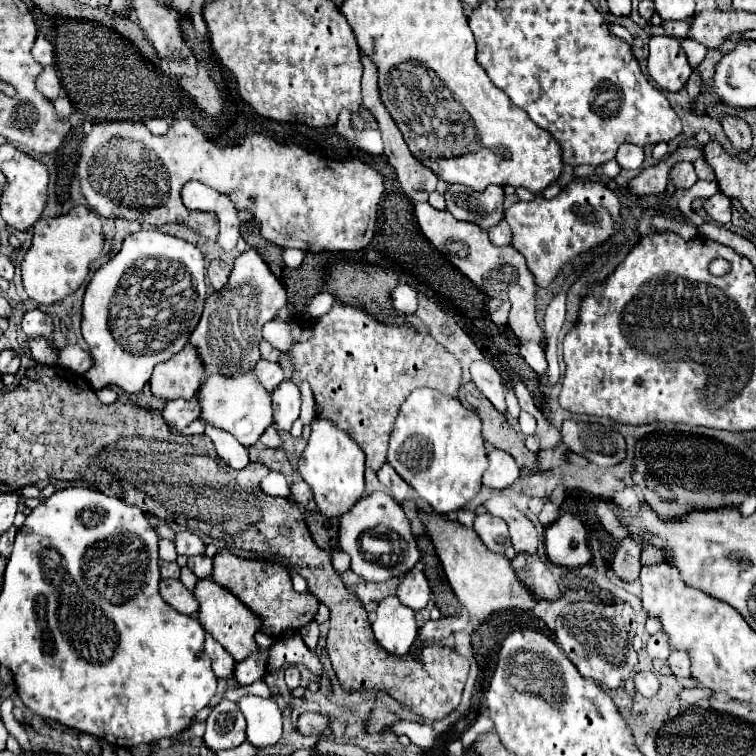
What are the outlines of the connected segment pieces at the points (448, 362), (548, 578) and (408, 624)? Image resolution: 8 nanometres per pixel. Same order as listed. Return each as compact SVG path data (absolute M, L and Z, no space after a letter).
M336 299L332 309L316 321L314 337L306 343L296 343L290 349L290 357L298 371L292 377L292 381L300 383L300 379L306 379L310 383L316 399L316 417L330 419L338 427L346 429L366 453L366 467L374 471L380 465L384 465L388 451L388 437L396 413L416 387L432 387L452 397L456 397L460 389L460 375L462 375L460 361L430 335L430 329L418 319L418 315L404 313L402 317L406 319L408 325L386 325L368 311L364 311L362 307L346 305Z
M516 553L512 567L536 603L554 603L560 597L558 583L540 553Z
M386 597L378 603L372 631L388 653L406 655L418 633L414 611L402 605L398 597Z

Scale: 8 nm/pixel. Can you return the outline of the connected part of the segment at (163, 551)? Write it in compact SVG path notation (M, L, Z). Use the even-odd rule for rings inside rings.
M160 539L160 559L164 561L176 561L176 549L174 549L174 543L172 541L166 541L166 539Z

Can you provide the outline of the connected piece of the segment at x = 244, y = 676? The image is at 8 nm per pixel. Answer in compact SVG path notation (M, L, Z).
M258 651L256 655L236 663L234 667L234 679L240 683L240 685L248 685L248 683L254 683L258 679L264 677L266 673L266 651Z

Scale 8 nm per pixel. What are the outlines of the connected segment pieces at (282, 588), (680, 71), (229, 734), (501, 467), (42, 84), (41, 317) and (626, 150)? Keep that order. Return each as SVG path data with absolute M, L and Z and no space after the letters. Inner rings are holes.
M218 551L214 555L214 571L212 579L232 591L250 611L254 611L262 619L262 631L268 635L280 637L286 631L296 631L310 623L320 607L318 599L310 593L298 593L292 589L292 579L288 567L278 561L266 559L242 559L228 551Z
M652 35L648 43L648 73L664 91L680 91L690 75L692 67L684 55L684 49L676 37Z
M220 701L206 719L204 745L214 753L234 749L246 741L246 723L236 703Z
M500 449L490 451L488 461L490 461L490 467L482 477L482 483L486 487L502 491L502 489L508 489L520 477L520 469L516 461L506 451L500 451Z
M46 65L42 73L36 77L36 89L50 101L54 101L60 95L60 79L56 75L56 69L52 65Z
M40 309L24 313L24 317L22 317L22 331L28 337L42 337L42 339L46 339L48 343L54 345L54 323L52 323L52 317L46 315Z
M624 143L616 151L616 161L622 169L640 169L644 163L644 149L632 143Z

